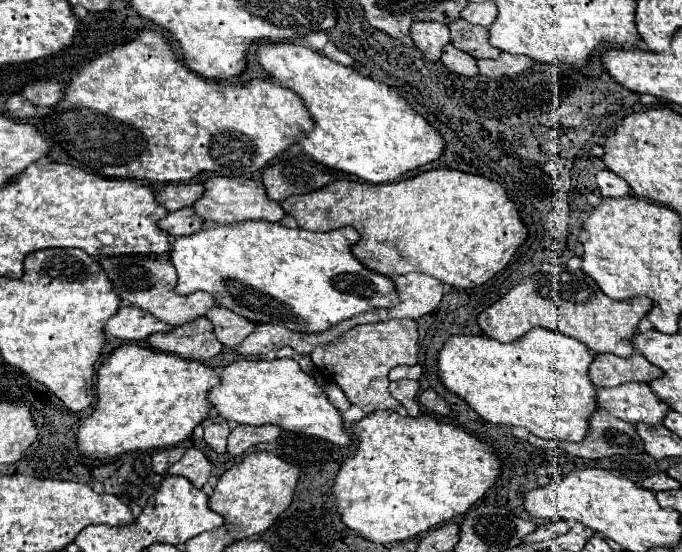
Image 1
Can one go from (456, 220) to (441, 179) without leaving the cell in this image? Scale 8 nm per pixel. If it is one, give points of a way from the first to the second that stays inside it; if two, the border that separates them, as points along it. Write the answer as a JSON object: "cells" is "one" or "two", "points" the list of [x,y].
{"cells":"one","points":[[454,220],[449,192]]}

